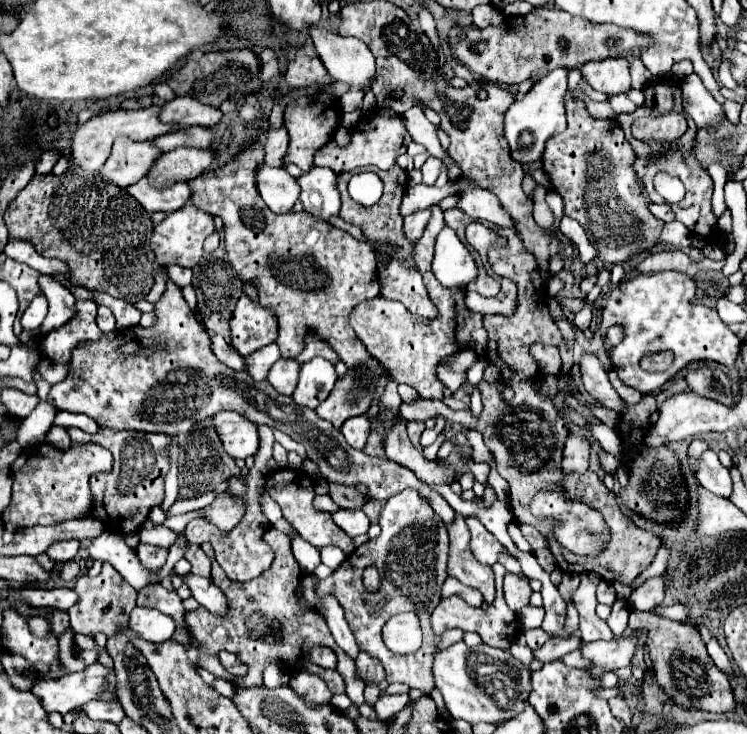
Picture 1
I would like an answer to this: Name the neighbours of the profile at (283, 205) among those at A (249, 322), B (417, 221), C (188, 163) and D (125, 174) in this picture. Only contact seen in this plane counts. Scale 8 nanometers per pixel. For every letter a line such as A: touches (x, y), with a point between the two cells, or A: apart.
A: apart
B: apart
C: apart
D: apart

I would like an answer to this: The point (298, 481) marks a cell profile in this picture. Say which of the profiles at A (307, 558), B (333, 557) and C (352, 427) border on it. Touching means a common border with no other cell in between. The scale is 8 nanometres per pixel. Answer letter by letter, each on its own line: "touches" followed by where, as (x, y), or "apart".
A: touches (307, 541)
B: touches (335, 546)
C: apart

